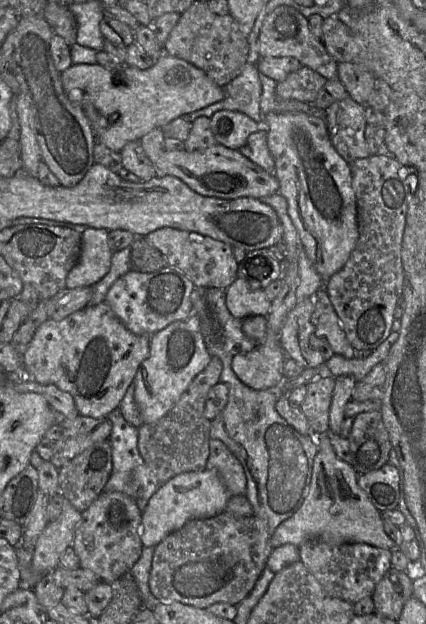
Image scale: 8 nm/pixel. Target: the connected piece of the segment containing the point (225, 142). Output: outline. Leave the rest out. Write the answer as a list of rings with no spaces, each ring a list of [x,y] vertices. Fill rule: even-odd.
[[[217,111],[210,117],[210,129],[217,144],[238,150],[248,136],[263,128],[260,124],[239,111]]]

